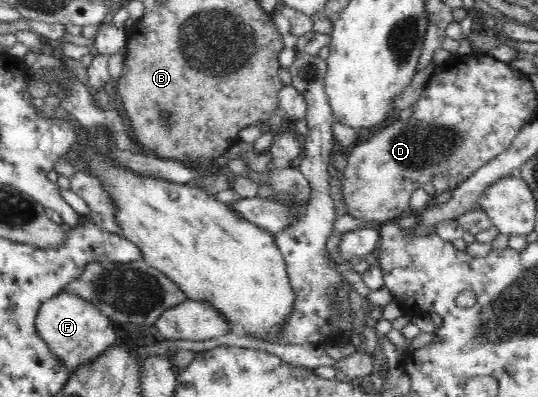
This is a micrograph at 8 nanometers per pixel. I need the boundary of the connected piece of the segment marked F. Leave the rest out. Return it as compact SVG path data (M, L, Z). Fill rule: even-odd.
M63 291L39 308L35 322L39 336L47 343L54 356L72 369L70 373L89 364L112 346L117 338L114 325L100 313L95 304Z

